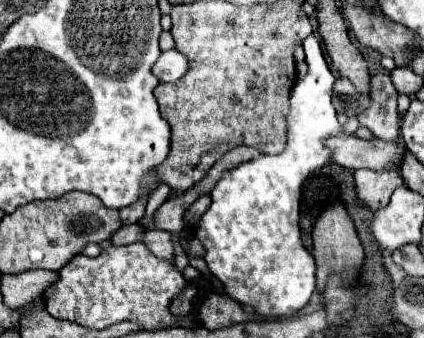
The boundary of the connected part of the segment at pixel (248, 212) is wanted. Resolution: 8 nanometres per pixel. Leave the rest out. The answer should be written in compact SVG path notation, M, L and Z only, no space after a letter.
M309 35L307 39L303 39L303 47L305 47L305 55L307 55L305 61L307 61L309 71L307 71L307 75L305 75L303 79L299 79L299 81L295 83L295 87L293 87L293 91L291 91L291 111L289 111L289 115L287 115L287 147L285 147L285 151L279 153L279 155L261 155L261 157L255 157L253 161L241 163L241 165L229 169L227 173L223 173L221 179L217 181L217 185L211 189L211 199L213 199L213 201L211 201L209 209L203 213L203 217L201 217L199 225L197 225L197 231L193 231L193 235L195 235L195 237L201 241L201 245L205 247L205 257L203 257L203 259L205 259L205 263L207 263L209 271L223 283L225 293L227 293L233 301L237 301L237 303L241 303L241 305L251 305L251 307L253 307L259 315L263 315L263 317L293 317L293 315L297 315L297 313L309 303L309 299L311 299L311 295L313 295L313 291L315 291L315 259L313 259L313 255L311 255L311 253L305 249L305 245L303 245L299 226L302 188L307 177L310 177L315 172L319 174L321 167L323 167L325 163L331 161L331 159L329 159L329 149L325 147L325 139L331 137L331 135L335 135L337 131L343 131L343 127L339 125L339 121L337 121L337 117L335 117L335 107L333 107L333 103L331 103L335 77L333 77L333 73L331 73L329 67L327 67L327 61L325 61L325 57L323 57L323 51L321 51L321 45L319 45L317 37L315 37L315 35Z

